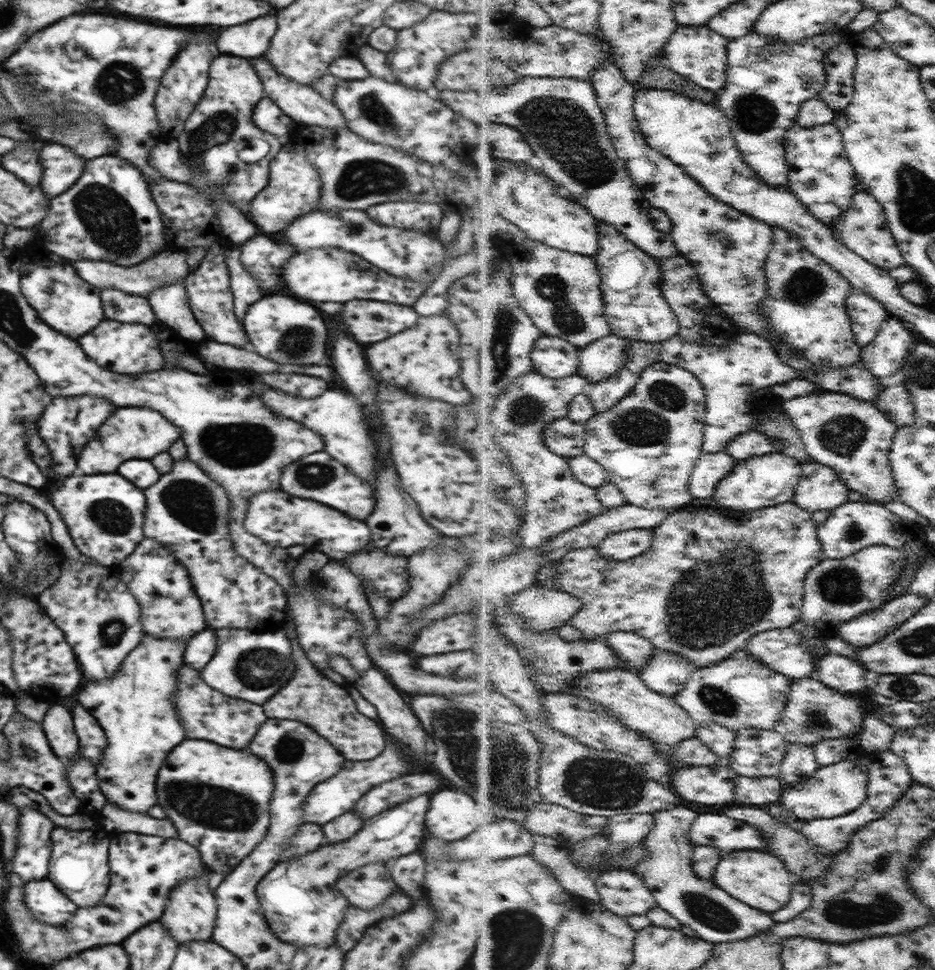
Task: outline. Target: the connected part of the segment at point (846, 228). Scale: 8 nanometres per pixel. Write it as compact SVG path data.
M860 191L853 201L854 204L850 210L847 210L836 224L838 232L842 232L840 240L848 248L863 256L865 260L881 268L892 270L907 265L906 255L902 253L897 237L894 236L893 230L889 226L885 206L877 199L877 196L868 191Z

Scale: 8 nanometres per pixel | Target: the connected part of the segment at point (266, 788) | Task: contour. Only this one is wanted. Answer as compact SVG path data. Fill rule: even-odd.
M184 740L170 752L170 756L166 756L166 764L162 764L156 780L156 796L167 818L177 827L177 838L194 846L201 855L203 864L211 872L226 875L236 864L249 856L266 836L266 828L270 824L268 804L274 787L272 770L256 756L246 754L242 750L218 746L208 740Z

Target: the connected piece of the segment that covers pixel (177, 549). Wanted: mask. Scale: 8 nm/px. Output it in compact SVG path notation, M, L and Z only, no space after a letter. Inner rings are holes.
M176 460L171 468L171 471L164 476L160 476L160 480L155 482L150 488L144 490L146 492L146 512L144 516L143 535L145 538L151 538L157 540L162 546L165 546L171 554L173 554L188 571L191 578L194 590L198 595L198 598L202 600L203 613L207 622L207 626L210 629L218 628L239 628L248 629L250 631L258 632L274 632L282 630L285 624L288 622L286 618L286 610L288 608L287 596L283 586L274 580L271 576L264 574L259 568L256 568L253 564L250 564L245 558L242 558L233 547L233 540L229 537L229 520L230 517L230 503L229 497L226 491L217 483L214 482L194 461L192 460Z

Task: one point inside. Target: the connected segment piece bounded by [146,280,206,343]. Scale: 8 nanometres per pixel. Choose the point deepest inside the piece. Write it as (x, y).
(170, 304)

